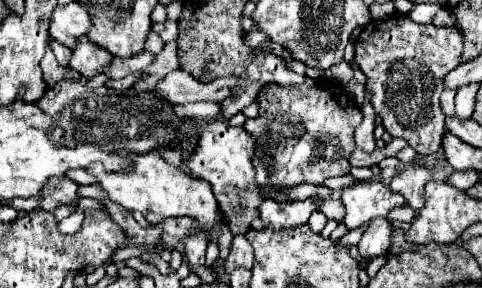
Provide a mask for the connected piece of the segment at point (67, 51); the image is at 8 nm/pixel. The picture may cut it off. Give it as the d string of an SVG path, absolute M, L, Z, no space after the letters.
M54 41L54 43L52 43L52 51L54 51L58 63L64 65L64 67L68 67L68 61L70 61L70 57L72 57L72 49L66 47L66 45L62 45L62 43L58 43L58 41Z

